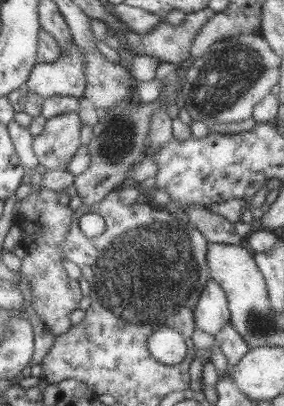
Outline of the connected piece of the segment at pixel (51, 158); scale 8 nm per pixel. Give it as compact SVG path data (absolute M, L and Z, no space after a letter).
M77 112L48 119L42 133L34 138L34 150L40 164L47 170L67 170L67 165L83 146L83 125Z

